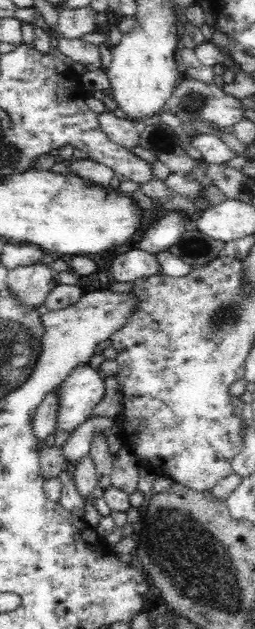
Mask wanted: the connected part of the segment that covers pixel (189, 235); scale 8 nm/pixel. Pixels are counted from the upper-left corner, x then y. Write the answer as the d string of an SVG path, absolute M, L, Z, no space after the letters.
M197 229L185 230L168 250L189 265L202 266L221 255L226 243Z

